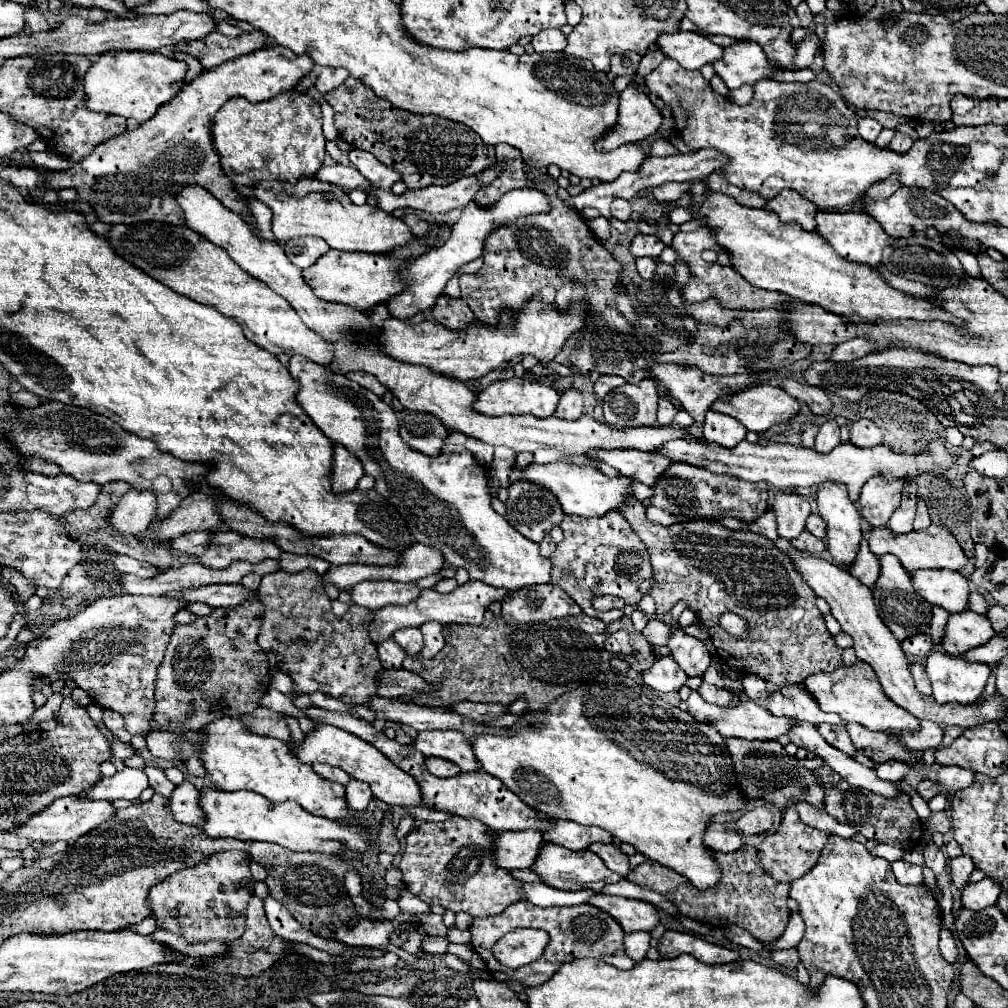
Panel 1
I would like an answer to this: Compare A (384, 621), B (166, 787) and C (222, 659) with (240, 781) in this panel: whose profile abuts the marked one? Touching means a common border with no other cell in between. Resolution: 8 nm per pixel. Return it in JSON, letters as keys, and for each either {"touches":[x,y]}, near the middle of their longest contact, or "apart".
{"A":"apart","B":"apart","C":{"touches":[219,718]}}

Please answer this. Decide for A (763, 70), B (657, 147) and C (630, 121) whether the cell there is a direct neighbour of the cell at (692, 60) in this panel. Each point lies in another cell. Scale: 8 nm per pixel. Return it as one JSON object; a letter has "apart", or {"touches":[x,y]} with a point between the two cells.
{"A":{"touches":[720,57]},"B":"apart","C":"apart"}

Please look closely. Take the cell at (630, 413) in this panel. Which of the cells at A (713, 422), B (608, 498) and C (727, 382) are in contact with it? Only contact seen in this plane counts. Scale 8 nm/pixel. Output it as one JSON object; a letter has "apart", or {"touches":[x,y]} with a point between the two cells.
{"A":"apart","B":"apart","C":{"touches":[652,378]}}

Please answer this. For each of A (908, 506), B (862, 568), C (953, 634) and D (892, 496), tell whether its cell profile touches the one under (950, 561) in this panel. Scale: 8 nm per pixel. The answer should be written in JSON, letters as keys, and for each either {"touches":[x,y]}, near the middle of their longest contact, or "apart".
{"A":{"touches":[897,534]},"B":{"touches":[870,549]},"C":"apart","D":{"touches":[878,526]}}

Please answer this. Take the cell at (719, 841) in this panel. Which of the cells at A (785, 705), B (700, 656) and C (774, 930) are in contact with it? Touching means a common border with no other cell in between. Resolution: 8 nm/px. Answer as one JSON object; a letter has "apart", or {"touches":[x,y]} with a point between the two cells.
{"A":"apart","B":"apart","C":{"touches":[725,852]}}

